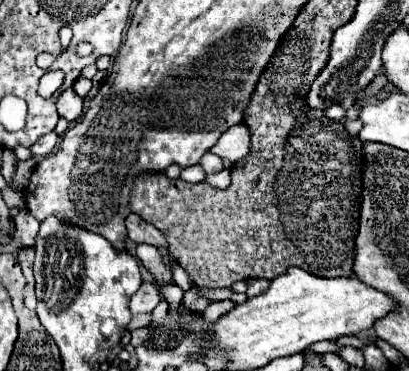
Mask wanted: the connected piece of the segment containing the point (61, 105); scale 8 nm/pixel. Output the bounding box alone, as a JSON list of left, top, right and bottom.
[57,88,83,122]

